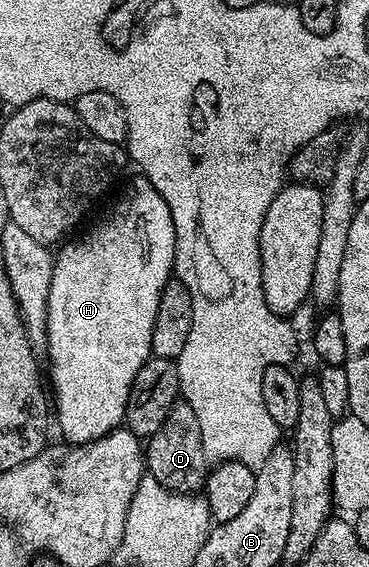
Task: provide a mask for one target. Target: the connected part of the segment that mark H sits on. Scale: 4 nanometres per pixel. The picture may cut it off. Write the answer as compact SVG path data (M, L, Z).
M138 179L133 185L133 190L117 205L110 221L97 225L86 237L78 241L69 239L56 250L53 259L53 274L51 275L51 291L47 299L47 350L49 349L49 377L53 380L51 397L55 402L55 425L61 428L61 433L66 442L71 445L80 445L86 441L95 441L106 437L125 420L125 408L131 391L131 383L135 383L135 375L139 375L139 367L149 360L153 348L151 347L151 331L155 327L155 311L159 311L159 295L163 287L174 276L173 260L175 259L175 223L171 215L171 207L153 189L153 184L144 179Z

